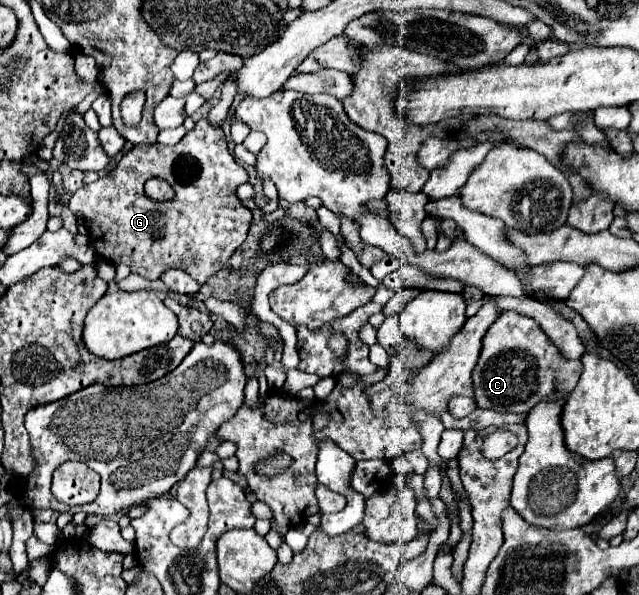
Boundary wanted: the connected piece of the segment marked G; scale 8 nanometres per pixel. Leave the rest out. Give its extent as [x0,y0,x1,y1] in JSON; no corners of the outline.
[69,119,251,285]

